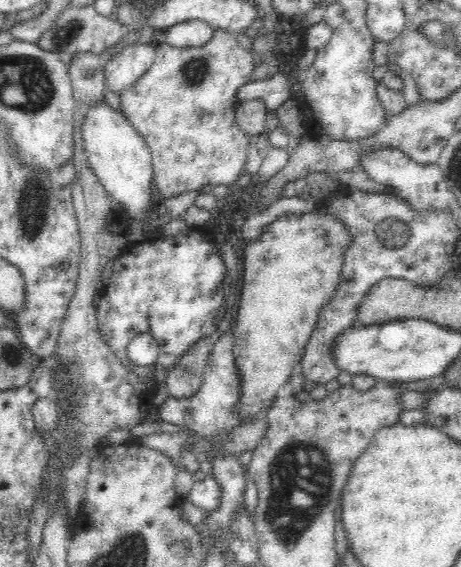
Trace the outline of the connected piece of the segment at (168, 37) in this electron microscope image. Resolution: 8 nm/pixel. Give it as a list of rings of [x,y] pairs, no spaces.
[[[189,20],[165,29],[165,43],[174,47],[203,48],[210,43],[216,31],[205,21]]]

